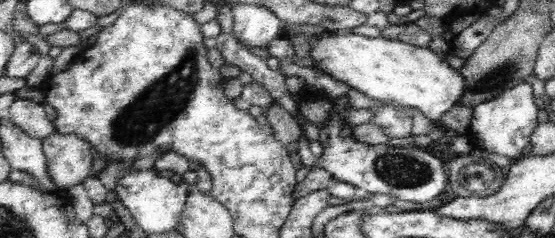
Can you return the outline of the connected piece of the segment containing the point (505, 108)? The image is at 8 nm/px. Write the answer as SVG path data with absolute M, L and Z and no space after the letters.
M527 82L516 84L514 87L501 91L492 99L473 107L470 128L466 136L473 147L489 153L506 155L508 159L518 159L524 155L524 149L531 143L530 136L538 125L538 107L534 102L532 86Z

